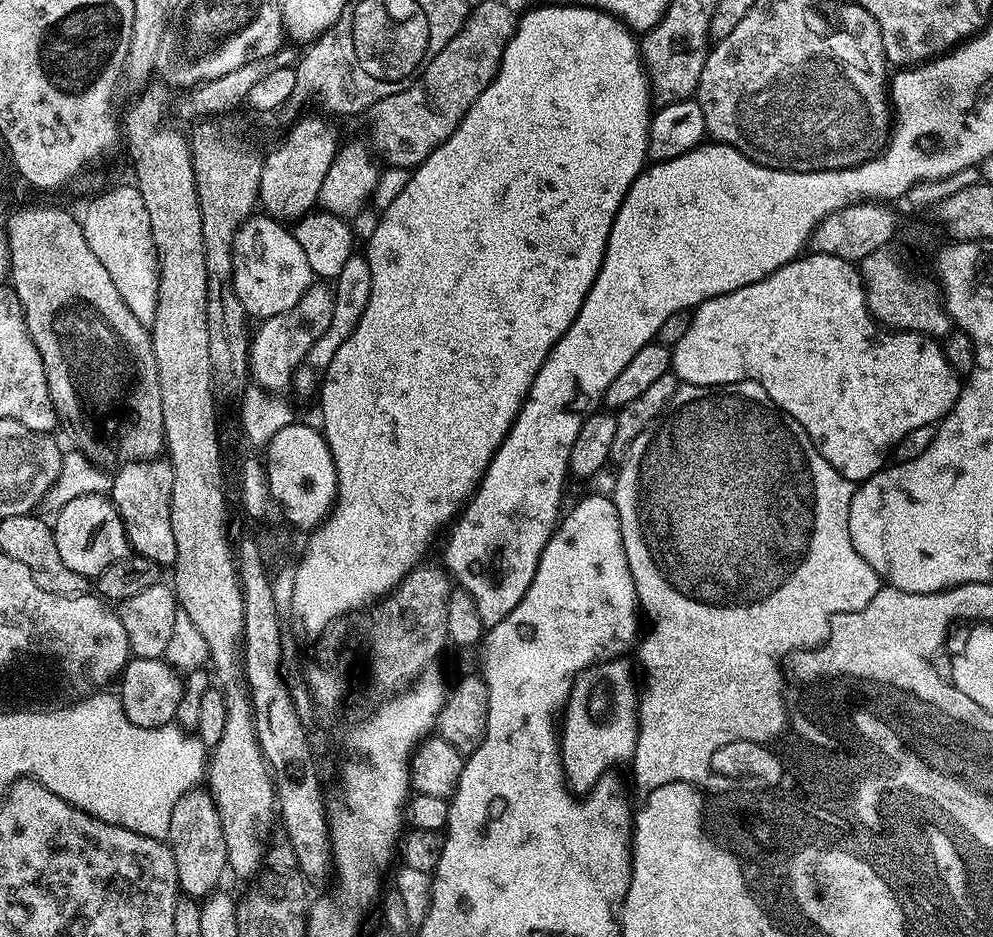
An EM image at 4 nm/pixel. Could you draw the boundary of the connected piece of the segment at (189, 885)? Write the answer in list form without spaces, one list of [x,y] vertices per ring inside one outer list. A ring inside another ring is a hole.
[[[195,786],[174,802],[174,814],[170,814],[170,830],[166,841],[174,854],[176,882],[185,896],[203,898],[217,887],[228,868],[226,842],[222,834],[222,822],[212,793]]]

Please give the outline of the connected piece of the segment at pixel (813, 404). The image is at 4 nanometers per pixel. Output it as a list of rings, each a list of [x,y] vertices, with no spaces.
[[[821,252],[801,255],[786,266],[774,270],[774,274],[770,274],[765,280],[759,280],[750,286],[742,286],[733,292],[723,292],[720,296],[701,302],[691,313],[686,334],[682,334],[682,338],[672,348],[671,371],[677,381],[685,385],[697,384],[703,388],[709,388],[715,384],[734,383],[739,380],[752,380],[761,384],[766,394],[770,394],[773,402],[804,427],[806,434],[822,454],[822,458],[826,458],[826,462],[830,462],[830,466],[834,466],[838,474],[842,474],[853,482],[869,480],[873,474],[885,467],[889,459],[887,456],[890,456],[900,439],[910,434],[910,430],[927,429],[927,424],[939,425],[945,414],[954,406],[962,387],[961,377],[948,365],[944,358],[943,347],[933,337],[923,336],[917,332],[885,330],[877,324],[866,306],[864,283],[860,277],[859,267],[853,261],[834,258],[830,254]]]

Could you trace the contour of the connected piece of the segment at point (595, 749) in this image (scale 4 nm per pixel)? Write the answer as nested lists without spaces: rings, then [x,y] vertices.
[[[617,658],[615,660],[606,660],[602,664],[593,664],[585,672],[580,673],[576,677],[576,685],[572,688],[572,692],[568,696],[567,705],[562,712],[563,716],[564,728],[562,724],[562,731],[559,733],[558,739],[560,742],[560,761],[564,767],[564,779],[573,793],[583,794],[596,783],[601,773],[614,766],[612,764],[618,760],[624,760],[624,762],[631,761],[632,756],[636,753],[636,732],[640,728],[640,721],[638,719],[638,688],[636,692],[636,672],[632,669],[632,664],[628,661],[628,658]]]

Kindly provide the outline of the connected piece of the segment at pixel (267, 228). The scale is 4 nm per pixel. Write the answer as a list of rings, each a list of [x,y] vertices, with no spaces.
[[[253,214],[232,238],[232,285],[249,317],[268,320],[274,314],[289,312],[314,282],[306,253],[295,235],[283,223],[267,214]]]

